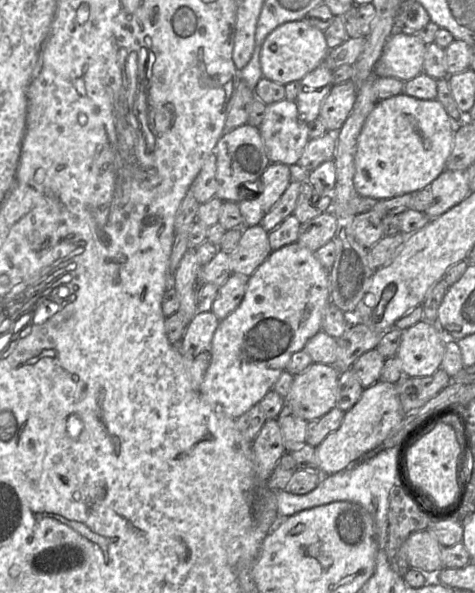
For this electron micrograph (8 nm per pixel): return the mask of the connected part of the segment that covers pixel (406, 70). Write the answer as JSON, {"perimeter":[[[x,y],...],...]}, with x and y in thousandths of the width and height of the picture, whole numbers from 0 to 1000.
{"perimeter":[[[834,54],[815,69],[789,110],[792,130],[829,130],[851,138],[891,121],[899,74],[880,59]]]}

